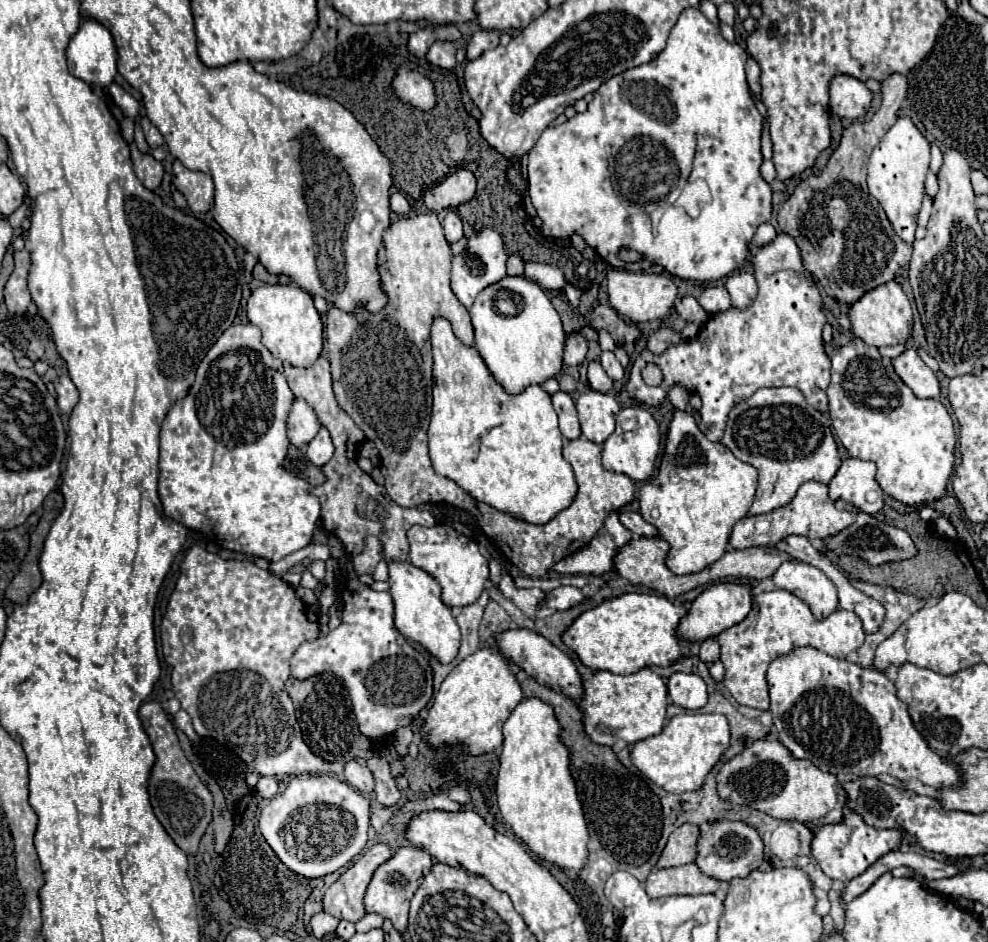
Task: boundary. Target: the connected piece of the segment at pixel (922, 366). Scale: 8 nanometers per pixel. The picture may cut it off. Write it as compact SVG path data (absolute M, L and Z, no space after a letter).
M909 340L907 348L893 358L893 368L899 378L915 392L919 398L939 398L939 382L933 370L919 358L919 344Z

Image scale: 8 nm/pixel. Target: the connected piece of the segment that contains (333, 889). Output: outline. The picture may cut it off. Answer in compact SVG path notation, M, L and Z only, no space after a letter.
M375 844L365 850L359 860L355 860L335 884L331 884L323 896L323 912L335 916L337 920L357 922L365 916L363 896L367 884L379 864L391 856L385 844Z

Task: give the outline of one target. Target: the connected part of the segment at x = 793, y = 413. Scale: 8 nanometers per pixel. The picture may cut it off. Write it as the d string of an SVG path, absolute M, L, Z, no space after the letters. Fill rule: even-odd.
M761 388L731 410L721 444L759 472L751 516L787 506L807 480L831 482L841 466L841 458L829 426L831 422L825 414L809 406L797 388Z

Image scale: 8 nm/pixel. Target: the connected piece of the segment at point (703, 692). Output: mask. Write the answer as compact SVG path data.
M671 674L667 680L667 692L671 702L685 710L699 710L707 704L707 686L697 674Z

